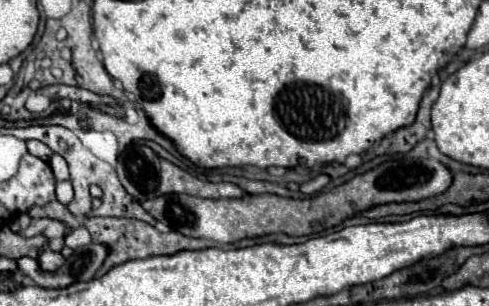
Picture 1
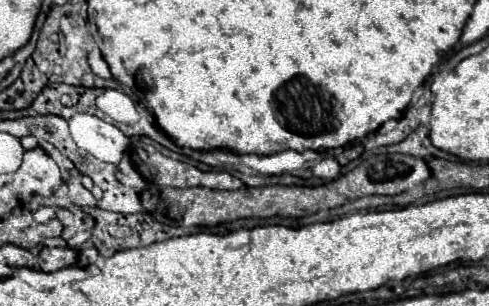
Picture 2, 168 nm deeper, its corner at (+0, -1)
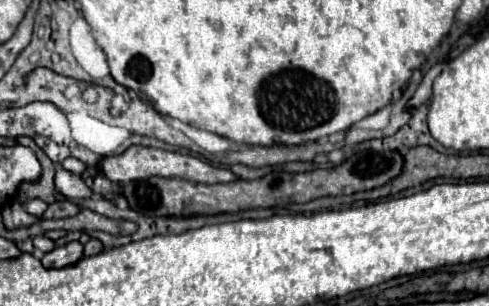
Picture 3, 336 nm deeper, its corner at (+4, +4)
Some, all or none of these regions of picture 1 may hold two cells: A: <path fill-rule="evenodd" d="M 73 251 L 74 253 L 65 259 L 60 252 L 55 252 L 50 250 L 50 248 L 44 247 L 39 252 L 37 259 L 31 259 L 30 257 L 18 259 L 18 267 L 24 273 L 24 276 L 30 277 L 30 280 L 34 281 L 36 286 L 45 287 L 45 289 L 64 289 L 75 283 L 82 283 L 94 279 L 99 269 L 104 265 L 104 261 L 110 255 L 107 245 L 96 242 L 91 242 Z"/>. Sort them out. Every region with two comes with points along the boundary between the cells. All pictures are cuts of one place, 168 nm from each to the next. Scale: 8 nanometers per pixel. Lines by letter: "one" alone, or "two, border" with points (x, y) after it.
A: two, border (37, 259), (37, 264), (44, 270), (49, 271), (55, 270), (65, 259)

